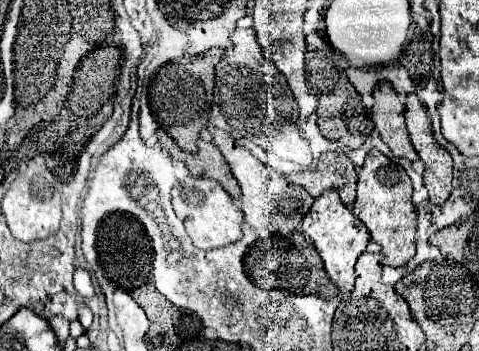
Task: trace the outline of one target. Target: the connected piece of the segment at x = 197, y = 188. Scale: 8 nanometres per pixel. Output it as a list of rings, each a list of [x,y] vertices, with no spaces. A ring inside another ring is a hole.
[[[188,178],[186,182],[174,186],[172,190],[172,206],[176,216],[184,222],[188,236],[192,238],[194,246],[200,250],[214,250],[228,244],[234,244],[242,238],[242,222],[244,214],[234,204],[230,194],[214,180],[206,178]]]

